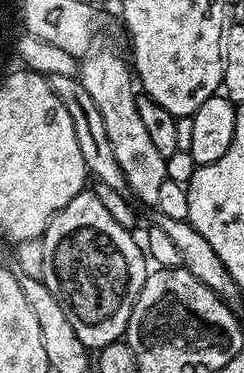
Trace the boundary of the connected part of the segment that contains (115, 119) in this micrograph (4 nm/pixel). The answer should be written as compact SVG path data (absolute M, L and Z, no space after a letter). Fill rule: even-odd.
M95 49L82 60L77 74L105 121L109 142L113 144L113 153L117 155L117 159L123 161L121 165L125 165L127 169L135 169L135 183L143 183L145 191L145 187L157 187L157 183L168 178L166 159L161 157L161 153L157 153L149 132L145 130L141 121L141 113L137 113L137 91L133 86L133 71L128 60L124 56L123 59L111 51Z

